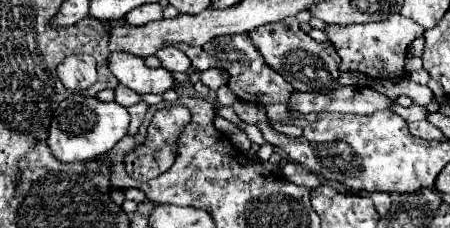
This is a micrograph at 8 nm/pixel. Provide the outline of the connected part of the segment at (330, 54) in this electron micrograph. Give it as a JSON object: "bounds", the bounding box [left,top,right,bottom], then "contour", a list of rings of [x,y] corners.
{"bounds":[250,17,340,93],"contour":[[[288,17],[280,23],[262,25],[260,29],[250,31],[250,37],[264,57],[264,61],[278,73],[284,75],[284,79],[296,89],[304,93],[330,93],[338,87],[340,79],[340,57],[336,49],[328,43],[314,41],[306,31],[300,29],[300,21],[296,17]]]}

